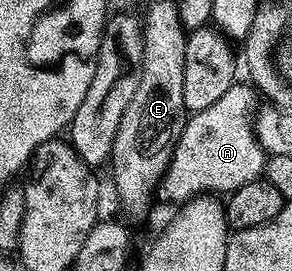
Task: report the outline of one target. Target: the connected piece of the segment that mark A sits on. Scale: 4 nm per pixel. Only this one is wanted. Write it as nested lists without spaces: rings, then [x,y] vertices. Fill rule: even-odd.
[[[245,85],[230,86],[216,104],[187,117],[170,163],[156,186],[157,196],[185,204],[199,196],[229,196],[236,188],[263,177],[268,155],[258,142],[254,122],[260,98],[253,85]]]

